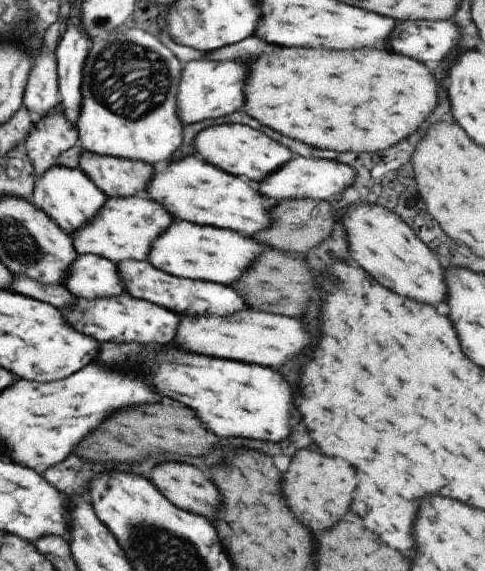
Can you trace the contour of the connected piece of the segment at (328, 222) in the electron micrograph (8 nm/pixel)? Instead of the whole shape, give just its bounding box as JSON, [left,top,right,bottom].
[253,199,335,254]

